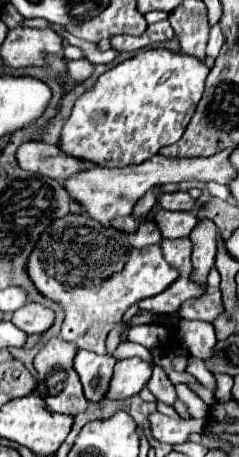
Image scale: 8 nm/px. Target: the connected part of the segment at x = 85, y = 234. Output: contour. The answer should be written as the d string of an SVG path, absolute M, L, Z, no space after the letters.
M70 213L56 219L42 233L30 255L28 275L38 291L62 303L66 317L60 337L80 349L104 355L106 335L122 321L124 311L140 299L162 293L178 277L178 271L164 263L160 245L148 245L144 249L130 247L116 229L106 231L106 227L86 213Z

